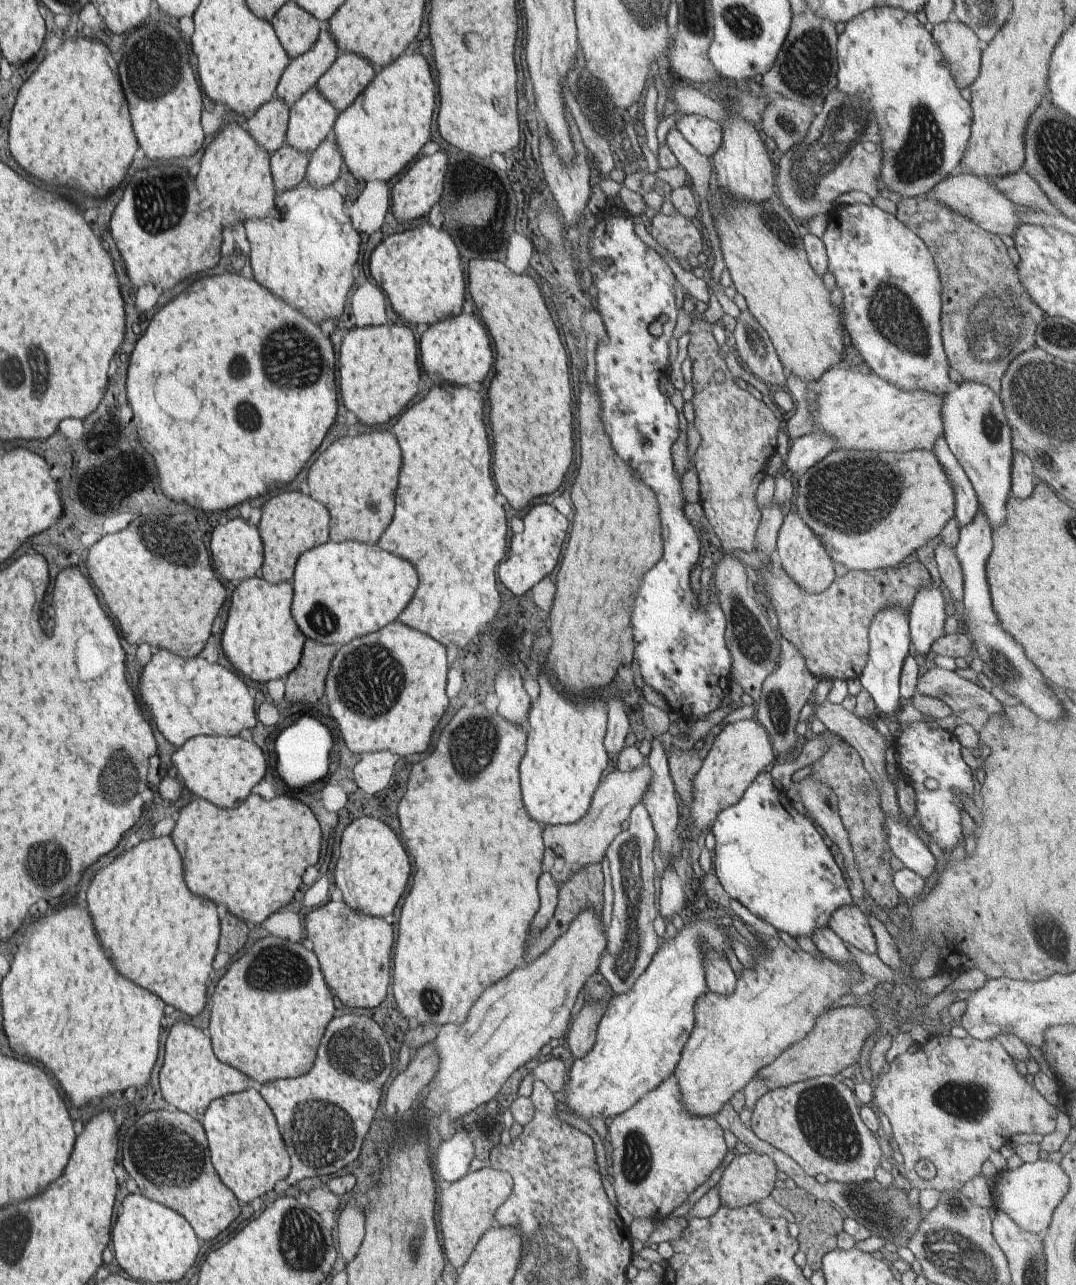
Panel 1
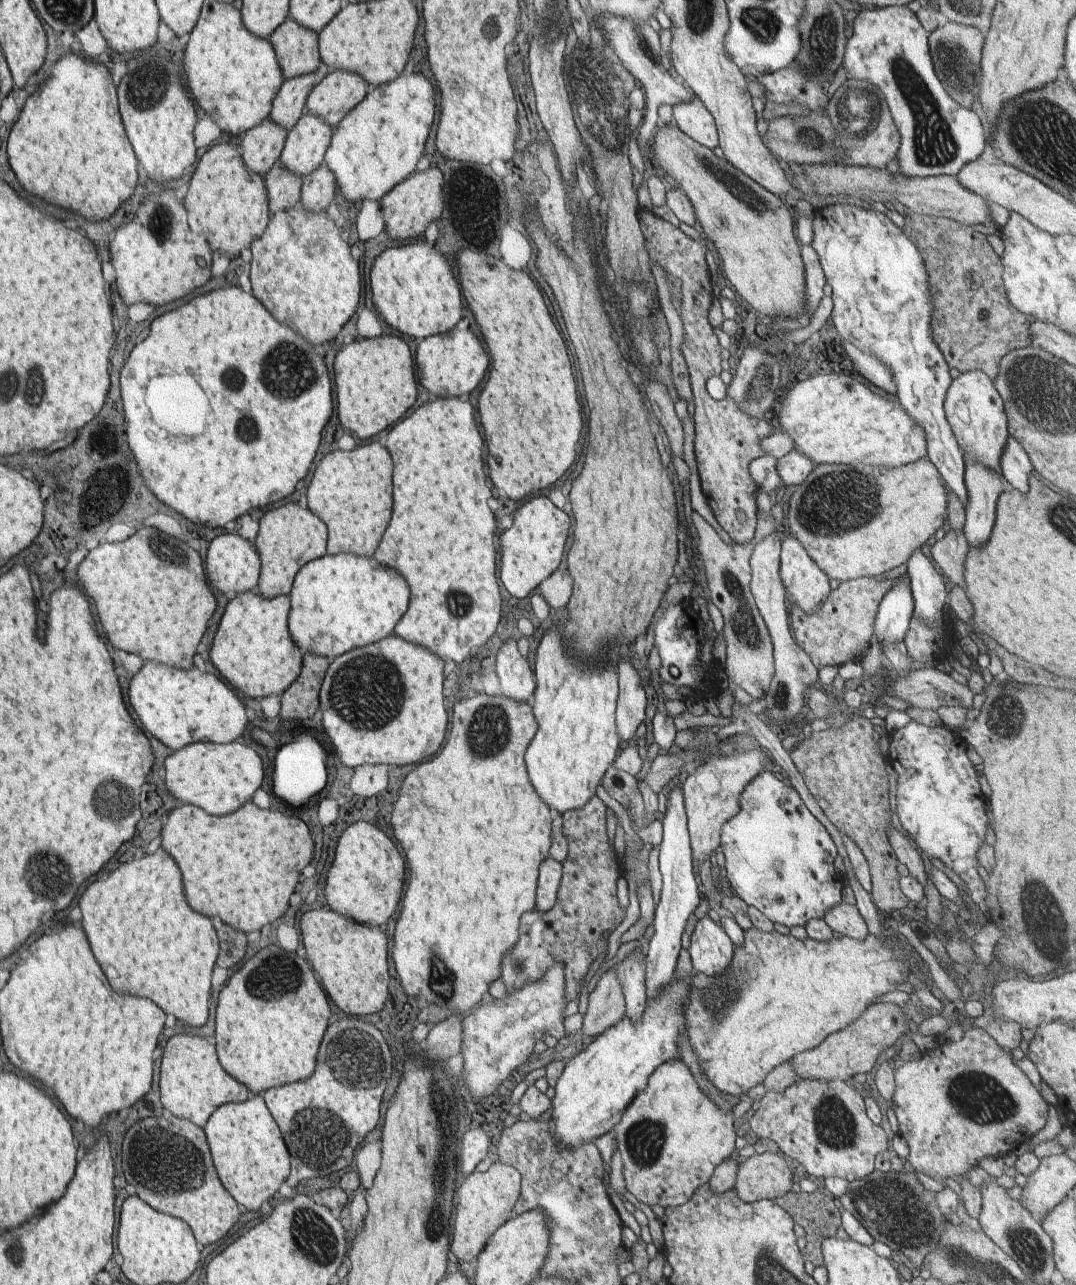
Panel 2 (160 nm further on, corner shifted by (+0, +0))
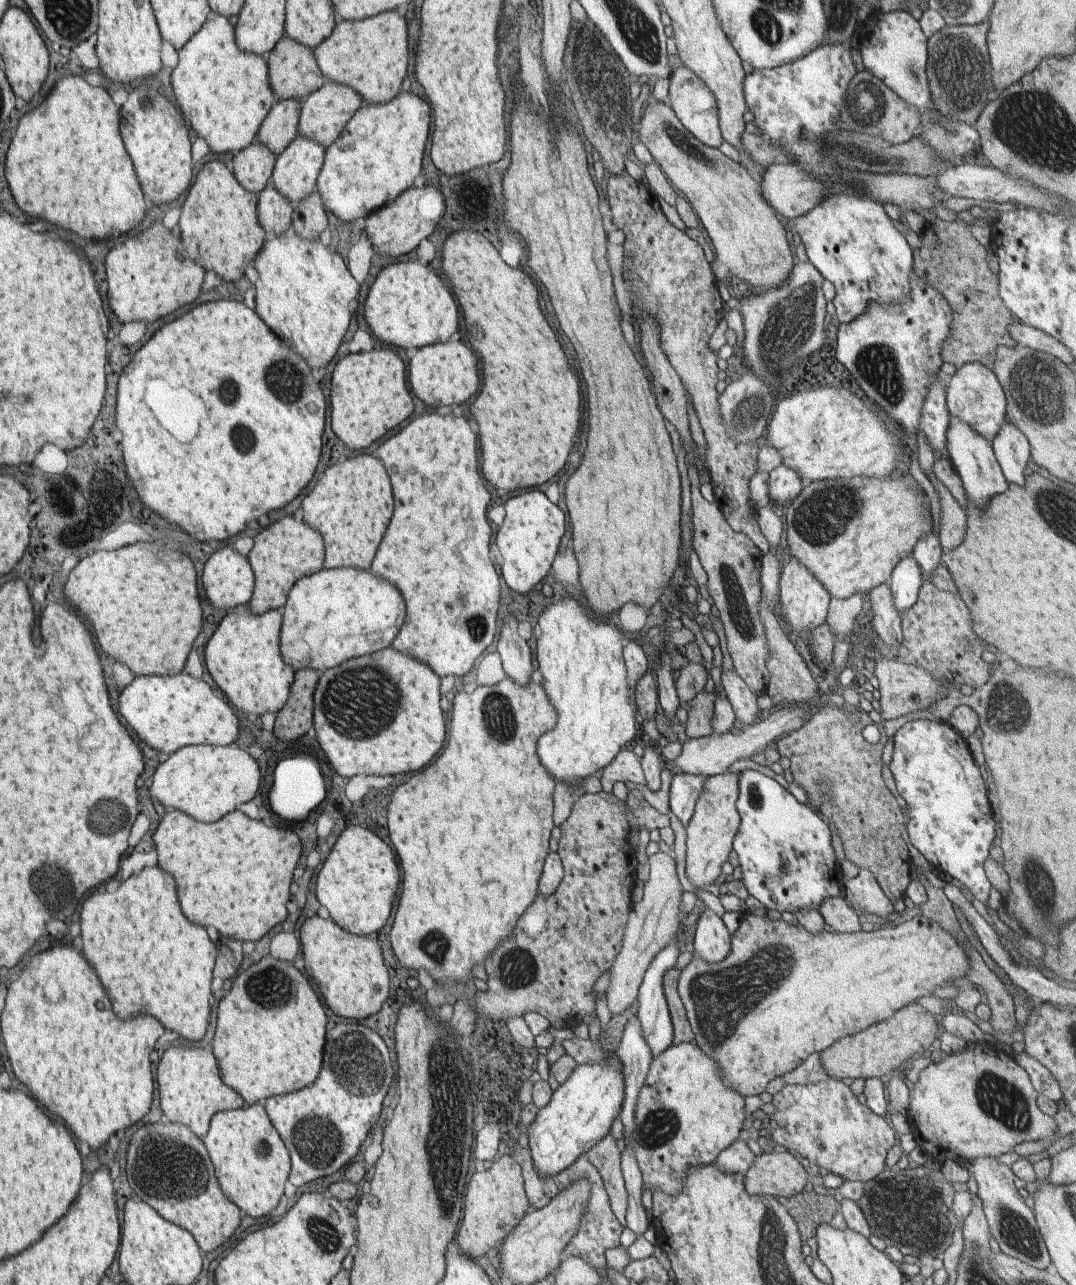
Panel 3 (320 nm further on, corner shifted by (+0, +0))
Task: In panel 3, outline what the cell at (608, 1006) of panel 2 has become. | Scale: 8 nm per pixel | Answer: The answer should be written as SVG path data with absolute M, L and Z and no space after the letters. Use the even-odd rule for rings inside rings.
M659 851L649 858L650 873L644 885L642 900L632 904L620 954L611 968L609 987L604 990L612 1015L624 1012L636 999L644 973L654 957L676 939L681 917L682 885L678 881L676 861L672 852Z

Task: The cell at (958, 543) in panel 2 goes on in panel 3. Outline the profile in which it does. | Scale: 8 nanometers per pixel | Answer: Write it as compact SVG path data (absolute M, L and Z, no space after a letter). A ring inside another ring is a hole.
M930 473L928 478L940 500L939 541L944 551L952 550L964 540L967 529L967 514L960 503L952 496L948 487L942 484L934 473Z

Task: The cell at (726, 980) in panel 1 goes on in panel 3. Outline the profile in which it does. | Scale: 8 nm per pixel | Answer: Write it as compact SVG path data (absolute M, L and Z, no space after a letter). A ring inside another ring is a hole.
M709 907L697 921L694 932L694 952L704 961L713 963L724 960L730 952L732 940L721 916Z

